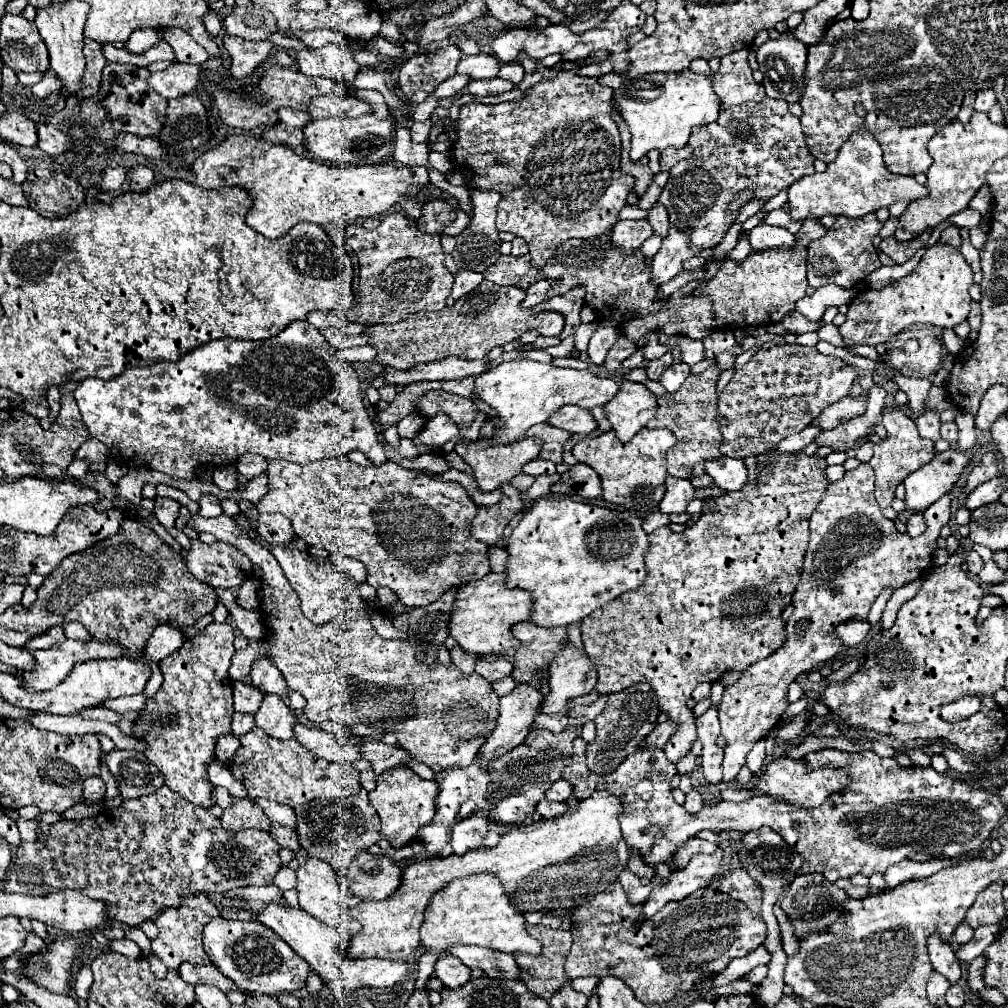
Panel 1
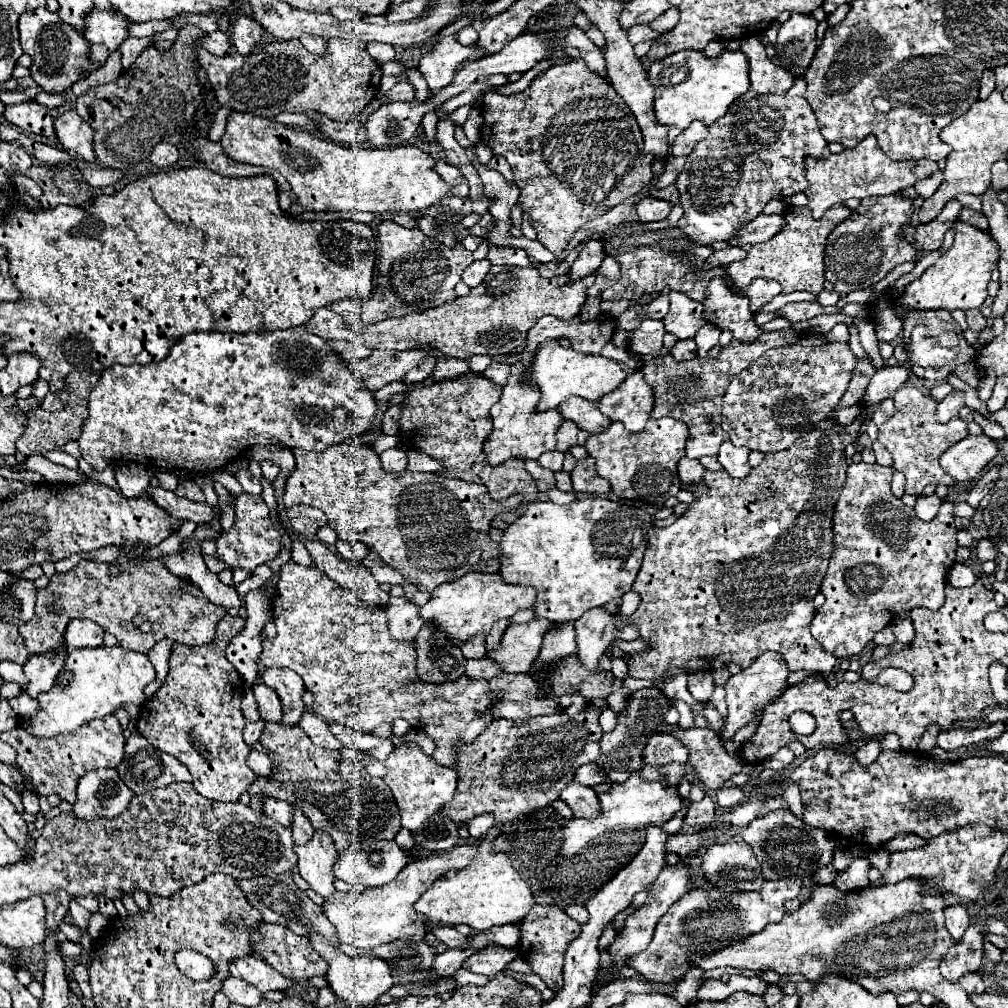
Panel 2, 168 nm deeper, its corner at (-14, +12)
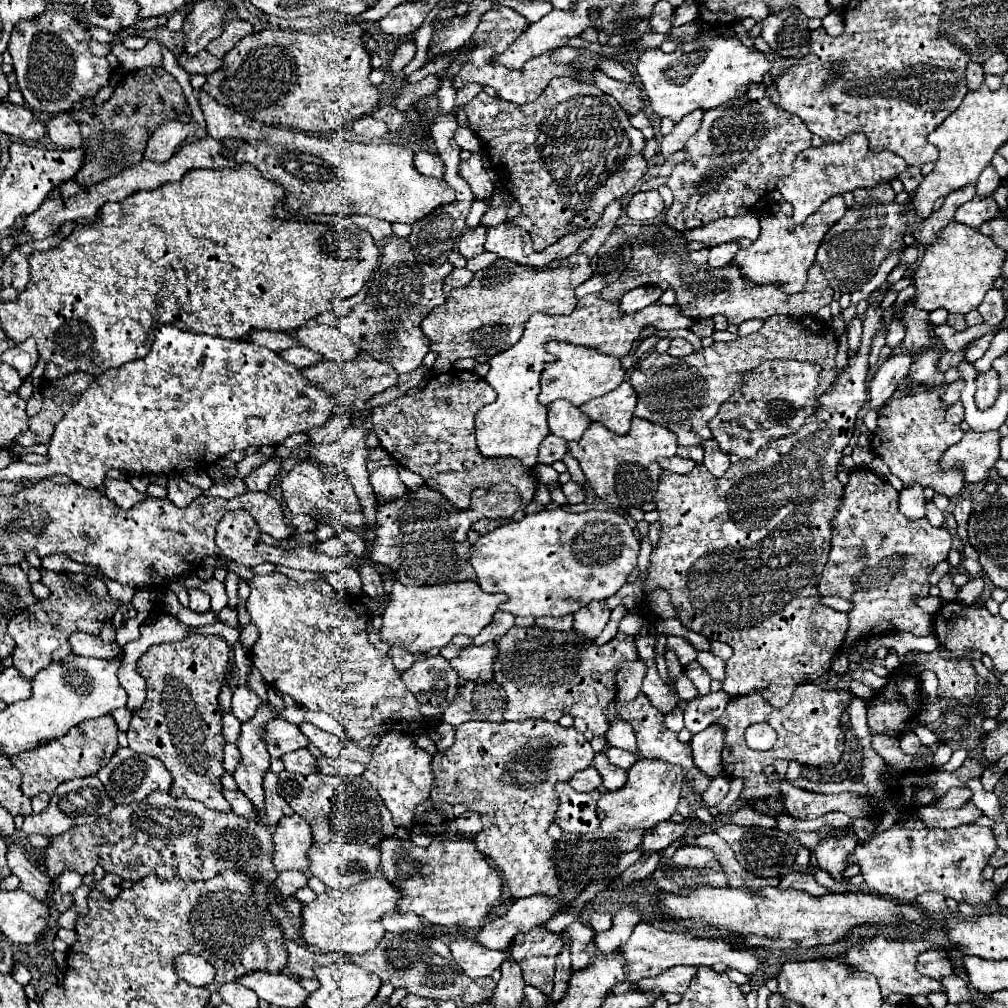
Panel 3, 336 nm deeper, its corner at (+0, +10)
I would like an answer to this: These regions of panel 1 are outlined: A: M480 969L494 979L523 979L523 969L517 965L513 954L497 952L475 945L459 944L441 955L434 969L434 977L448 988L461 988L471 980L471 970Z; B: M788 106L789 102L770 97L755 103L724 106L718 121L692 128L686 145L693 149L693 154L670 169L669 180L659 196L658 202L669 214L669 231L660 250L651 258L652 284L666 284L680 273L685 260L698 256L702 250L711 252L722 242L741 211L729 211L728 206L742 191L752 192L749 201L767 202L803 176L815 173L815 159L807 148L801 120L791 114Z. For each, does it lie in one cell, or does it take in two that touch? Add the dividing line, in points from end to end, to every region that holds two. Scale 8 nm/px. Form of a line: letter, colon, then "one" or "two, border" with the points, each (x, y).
A: two, border (447, 955), (451, 954), (457, 957), (470, 971)
B: one

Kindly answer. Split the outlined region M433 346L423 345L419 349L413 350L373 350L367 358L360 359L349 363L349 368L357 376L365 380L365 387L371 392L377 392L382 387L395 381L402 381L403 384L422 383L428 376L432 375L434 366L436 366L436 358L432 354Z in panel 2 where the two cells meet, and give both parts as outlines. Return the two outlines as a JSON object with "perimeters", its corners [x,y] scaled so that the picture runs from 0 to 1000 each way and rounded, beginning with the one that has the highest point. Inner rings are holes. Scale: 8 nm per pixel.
{"perimeters":[[[[420,342],[416,343],[416,346],[422,346],[427,351],[424,353],[424,357],[419,359],[419,361],[416,361],[415,363],[412,363],[411,365],[407,366],[406,369],[403,370],[403,372],[400,373],[400,381],[413,381],[413,380],[419,380],[425,373],[429,372],[431,363],[433,363],[433,355],[431,355],[431,352],[429,349],[431,349],[430,343],[426,342]]],[[[422,346],[370,347],[364,355],[346,360],[346,365],[362,377],[362,384],[374,389],[392,378],[399,378],[407,366],[419,361],[427,351]]]]}

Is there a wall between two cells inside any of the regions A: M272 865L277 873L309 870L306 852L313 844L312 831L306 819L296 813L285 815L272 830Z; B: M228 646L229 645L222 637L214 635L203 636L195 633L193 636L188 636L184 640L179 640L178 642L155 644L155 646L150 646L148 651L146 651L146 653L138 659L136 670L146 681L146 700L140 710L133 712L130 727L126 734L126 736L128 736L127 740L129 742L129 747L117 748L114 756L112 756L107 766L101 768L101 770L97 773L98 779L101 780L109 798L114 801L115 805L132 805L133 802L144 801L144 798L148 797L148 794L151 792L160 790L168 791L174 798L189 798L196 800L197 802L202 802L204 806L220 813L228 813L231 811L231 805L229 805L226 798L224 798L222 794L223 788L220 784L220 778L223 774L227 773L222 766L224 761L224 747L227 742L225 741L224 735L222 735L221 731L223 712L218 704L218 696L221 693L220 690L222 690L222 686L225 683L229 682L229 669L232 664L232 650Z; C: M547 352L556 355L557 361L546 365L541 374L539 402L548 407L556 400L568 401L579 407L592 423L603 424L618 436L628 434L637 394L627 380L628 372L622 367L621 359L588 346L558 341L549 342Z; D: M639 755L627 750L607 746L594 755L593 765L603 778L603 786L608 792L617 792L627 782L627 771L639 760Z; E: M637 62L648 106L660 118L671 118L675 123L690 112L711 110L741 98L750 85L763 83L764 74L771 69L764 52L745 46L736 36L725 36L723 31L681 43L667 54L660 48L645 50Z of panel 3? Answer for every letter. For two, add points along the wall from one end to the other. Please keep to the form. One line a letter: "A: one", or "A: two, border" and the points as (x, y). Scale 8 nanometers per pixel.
A: one
B: two, border (129, 748), (138, 753), (146, 753), (155, 757), (164, 766), (171, 777), (168, 790)
C: two, border (626, 379), (613, 389), (598, 397), (592, 397), (579, 407)
D: two, border (604, 750), (604, 755), (613, 765), (626, 771)
E: one

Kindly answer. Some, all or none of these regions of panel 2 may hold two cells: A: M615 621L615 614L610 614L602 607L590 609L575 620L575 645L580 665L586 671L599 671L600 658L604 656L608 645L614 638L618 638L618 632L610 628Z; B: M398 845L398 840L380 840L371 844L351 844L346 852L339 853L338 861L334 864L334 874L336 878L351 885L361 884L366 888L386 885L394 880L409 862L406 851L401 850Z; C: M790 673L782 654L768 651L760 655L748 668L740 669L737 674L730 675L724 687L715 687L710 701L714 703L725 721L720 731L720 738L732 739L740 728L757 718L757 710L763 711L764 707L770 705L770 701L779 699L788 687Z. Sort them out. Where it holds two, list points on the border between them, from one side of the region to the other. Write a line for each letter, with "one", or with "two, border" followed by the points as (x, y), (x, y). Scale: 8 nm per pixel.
A: one
B: one
C: two, border (724, 687), (724, 701), (727, 707), (725, 721)

